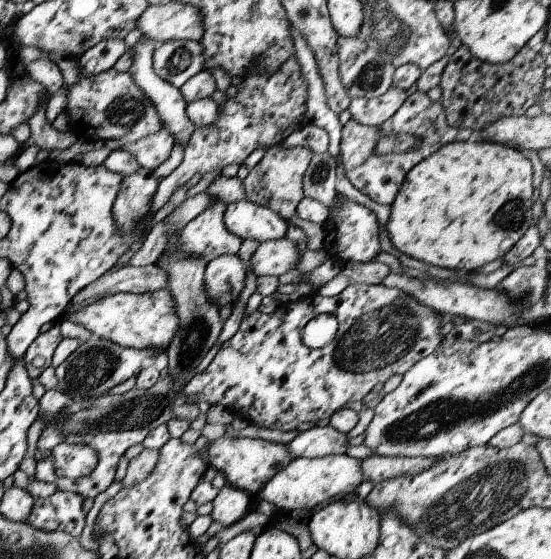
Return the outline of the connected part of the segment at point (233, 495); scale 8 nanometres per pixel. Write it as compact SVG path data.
M225 483L212 502L213 508L210 512L212 520L221 523L222 528L229 528L247 514L250 496L243 490Z

